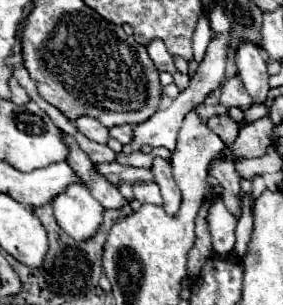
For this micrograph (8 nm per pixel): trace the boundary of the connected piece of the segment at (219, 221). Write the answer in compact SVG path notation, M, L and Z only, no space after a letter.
M217 198L213 202L213 206L209 208L209 232L213 236L213 250L215 254L229 254L235 248L235 226L237 220L227 212L225 204L221 198Z

